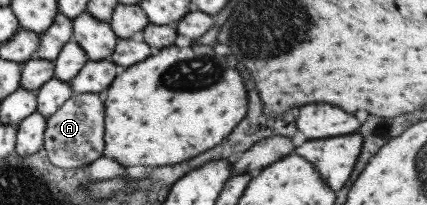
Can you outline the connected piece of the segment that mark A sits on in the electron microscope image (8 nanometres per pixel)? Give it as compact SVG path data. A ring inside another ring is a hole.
M73 93L54 113L45 117L43 149L52 165L62 169L81 168L102 155L103 135L103 95L100 93Z

